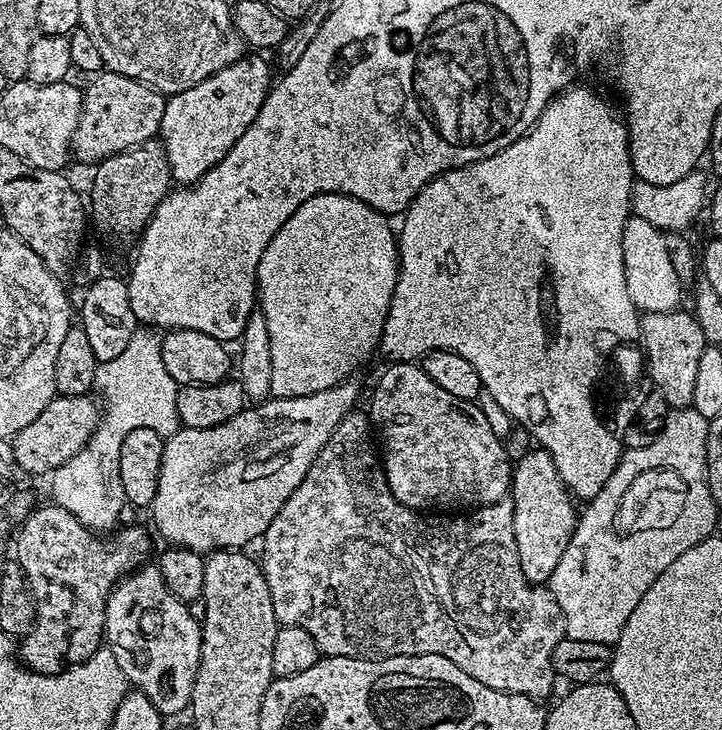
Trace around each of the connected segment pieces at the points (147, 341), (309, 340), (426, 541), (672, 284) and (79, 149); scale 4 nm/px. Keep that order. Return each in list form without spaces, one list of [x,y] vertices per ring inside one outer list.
[[[137,327],[130,343],[122,349],[118,358],[97,364],[94,385],[98,392],[100,388],[99,399],[102,401],[98,426],[86,446],[82,446],[82,450],[78,450],[74,458],[62,462],[62,466],[50,473],[51,503],[57,504],[62,510],[70,510],[70,514],[74,514],[74,518],[78,518],[82,526],[94,533],[111,533],[121,523],[120,515],[126,509],[122,474],[118,474],[118,453],[122,450],[126,434],[139,428],[171,434],[179,432],[182,427],[176,401],[178,385],[174,378],[170,378],[170,373],[162,362],[160,341],[161,337],[151,327]]]
[[[341,192],[312,196],[270,238],[256,271],[258,308],[264,313],[270,338],[271,395],[318,394],[349,379],[363,360],[380,347],[380,335],[390,310],[398,271],[398,236],[385,213]]]
[[[353,410],[340,419],[330,442],[314,458],[306,478],[286,498],[282,510],[270,522],[262,537],[264,560],[262,567],[266,586],[270,586],[270,602],[274,602],[274,614],[281,625],[302,626],[318,646],[324,656],[358,656],[379,658],[382,656],[421,656],[422,654],[442,654],[450,658],[458,670],[466,670],[470,678],[478,678],[482,686],[502,690],[510,694],[524,694],[532,700],[547,701],[552,692],[552,683],[558,680],[552,669],[551,659],[554,648],[566,637],[562,606],[554,598],[551,587],[529,584],[526,574],[522,574],[522,562],[518,562],[518,542],[514,542],[514,502],[510,498],[485,508],[471,509],[467,514],[425,514],[423,511],[407,508],[390,490],[384,477],[384,465],[374,443],[374,428],[367,411]]]
[[[629,215],[622,230],[622,266],[626,270],[626,291],[637,312],[674,312],[681,307],[682,285],[678,274],[674,274],[674,262],[670,262],[664,232],[645,218]]]
[[[107,70],[93,75],[88,89],[83,89],[82,110],[72,139],[72,156],[82,163],[95,166],[101,160],[130,150],[159,133],[164,113],[165,93],[157,92],[141,80],[126,78]]]

